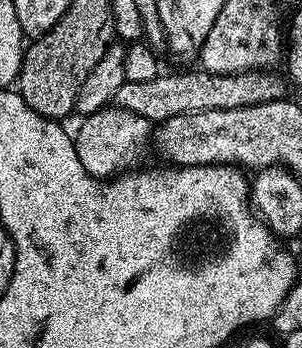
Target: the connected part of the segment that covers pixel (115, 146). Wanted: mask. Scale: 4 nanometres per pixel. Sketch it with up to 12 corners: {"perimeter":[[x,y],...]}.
{"perimeter":[[115,105],[83,116],[78,161],[95,179],[139,168],[154,124]]}

